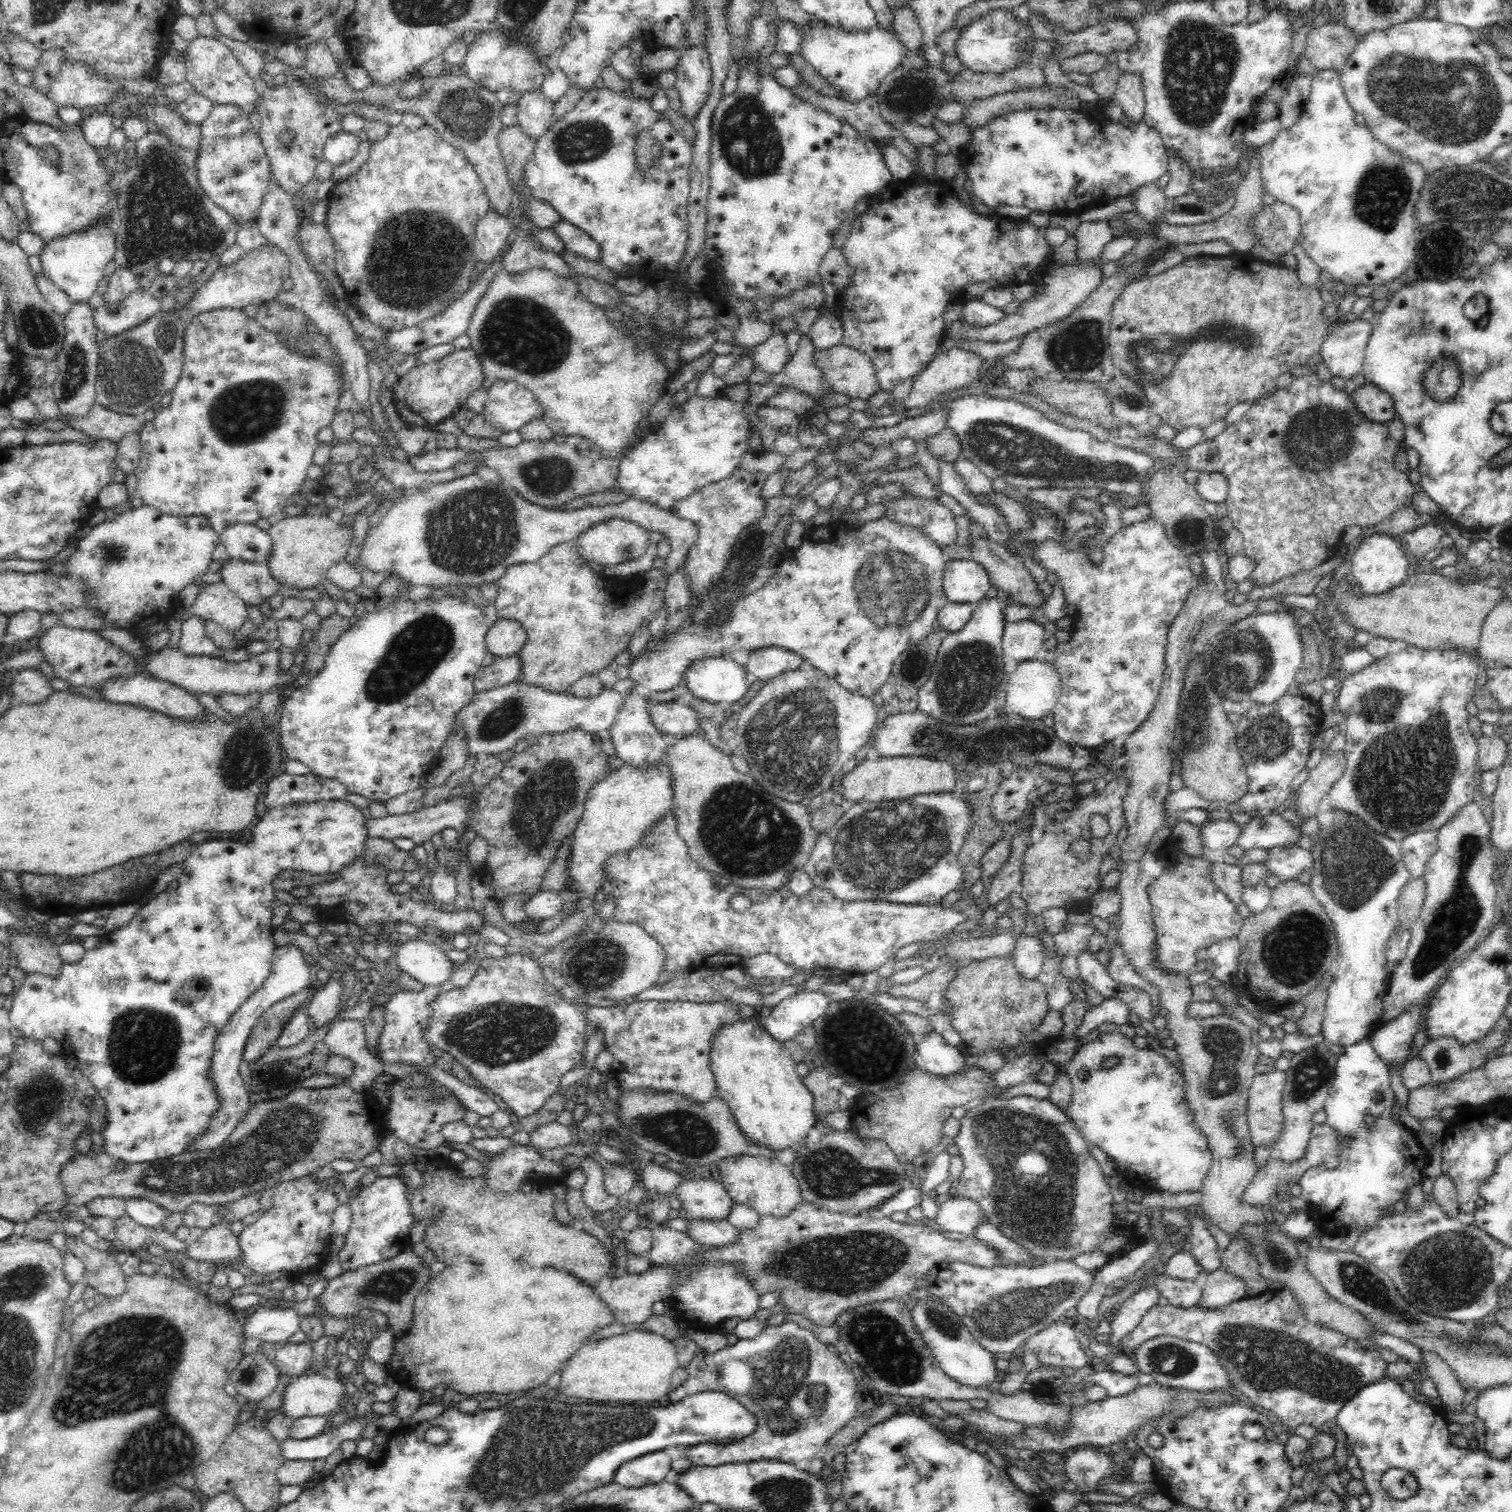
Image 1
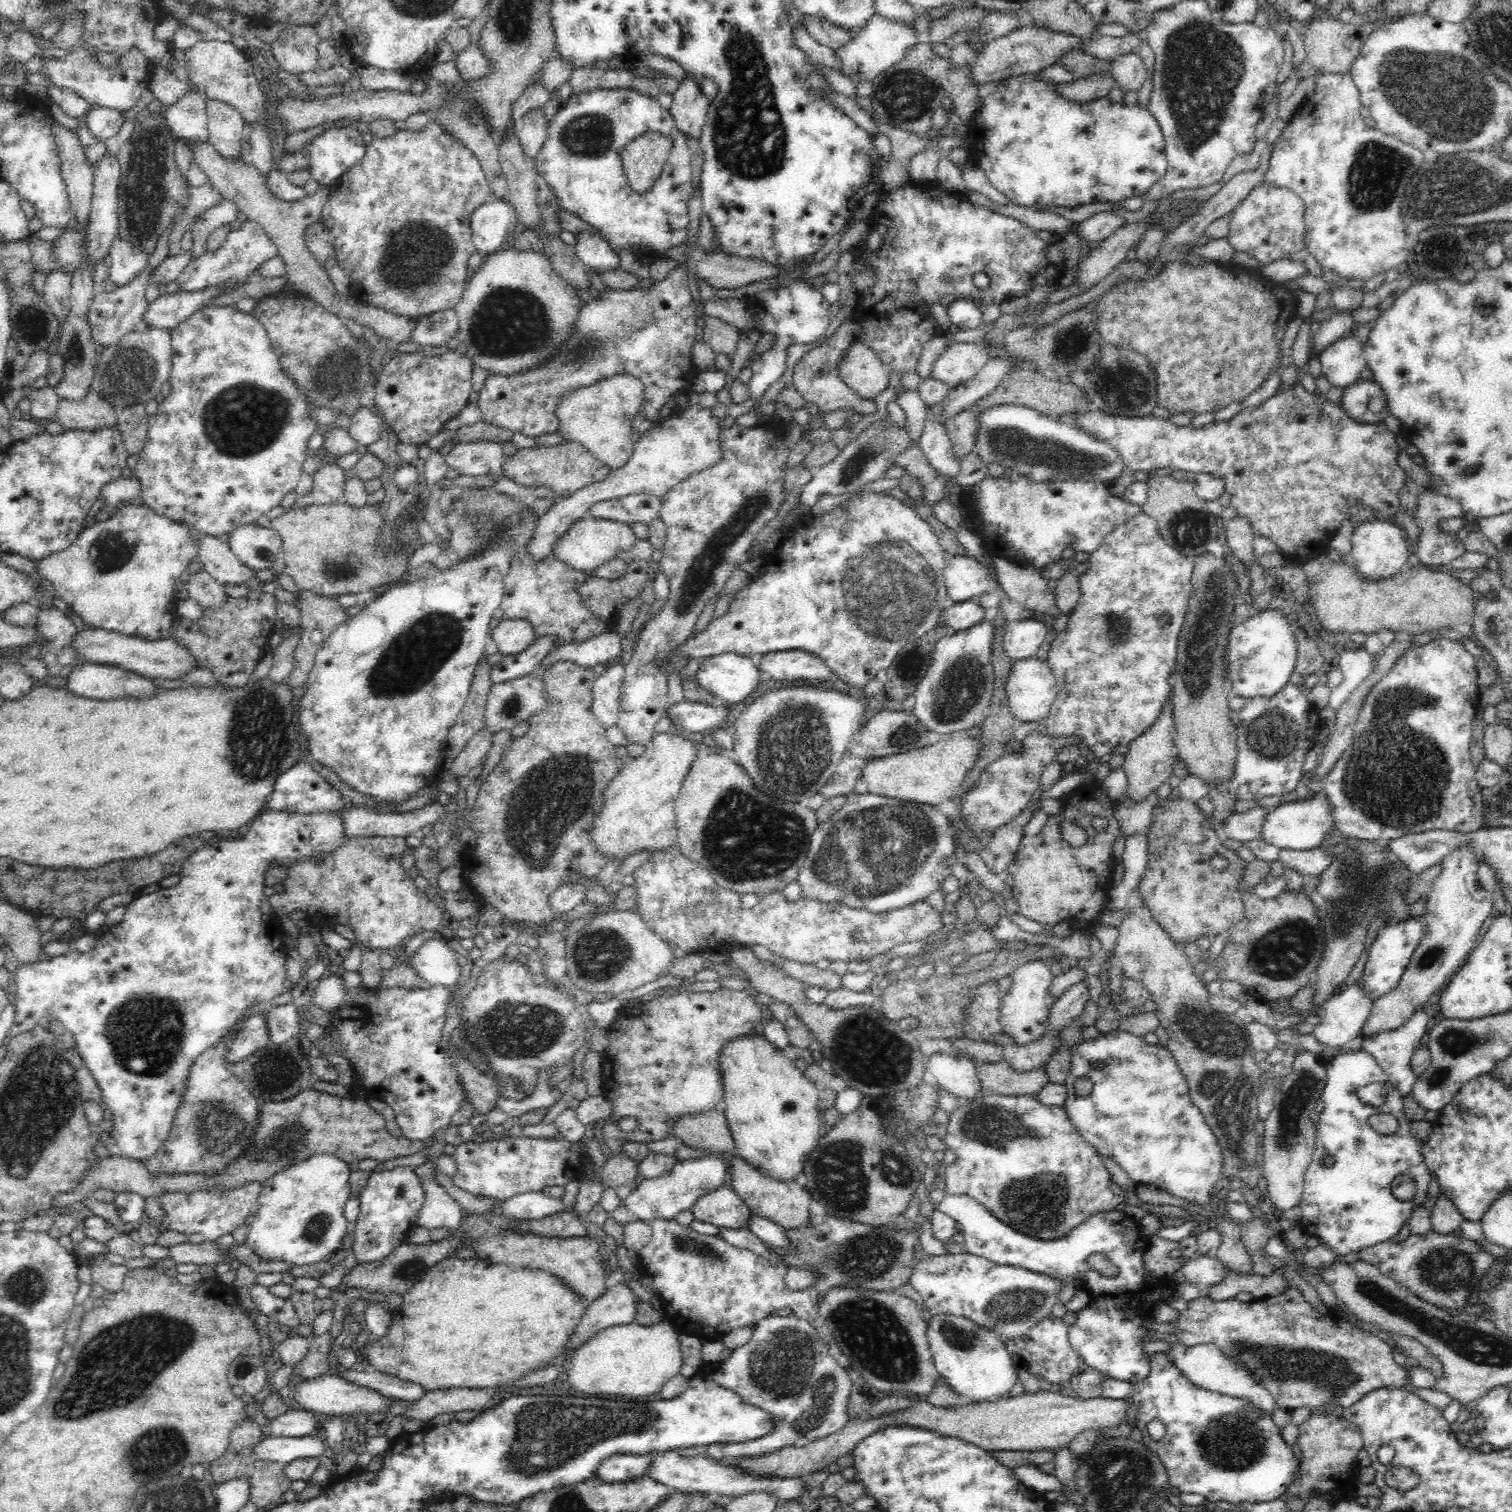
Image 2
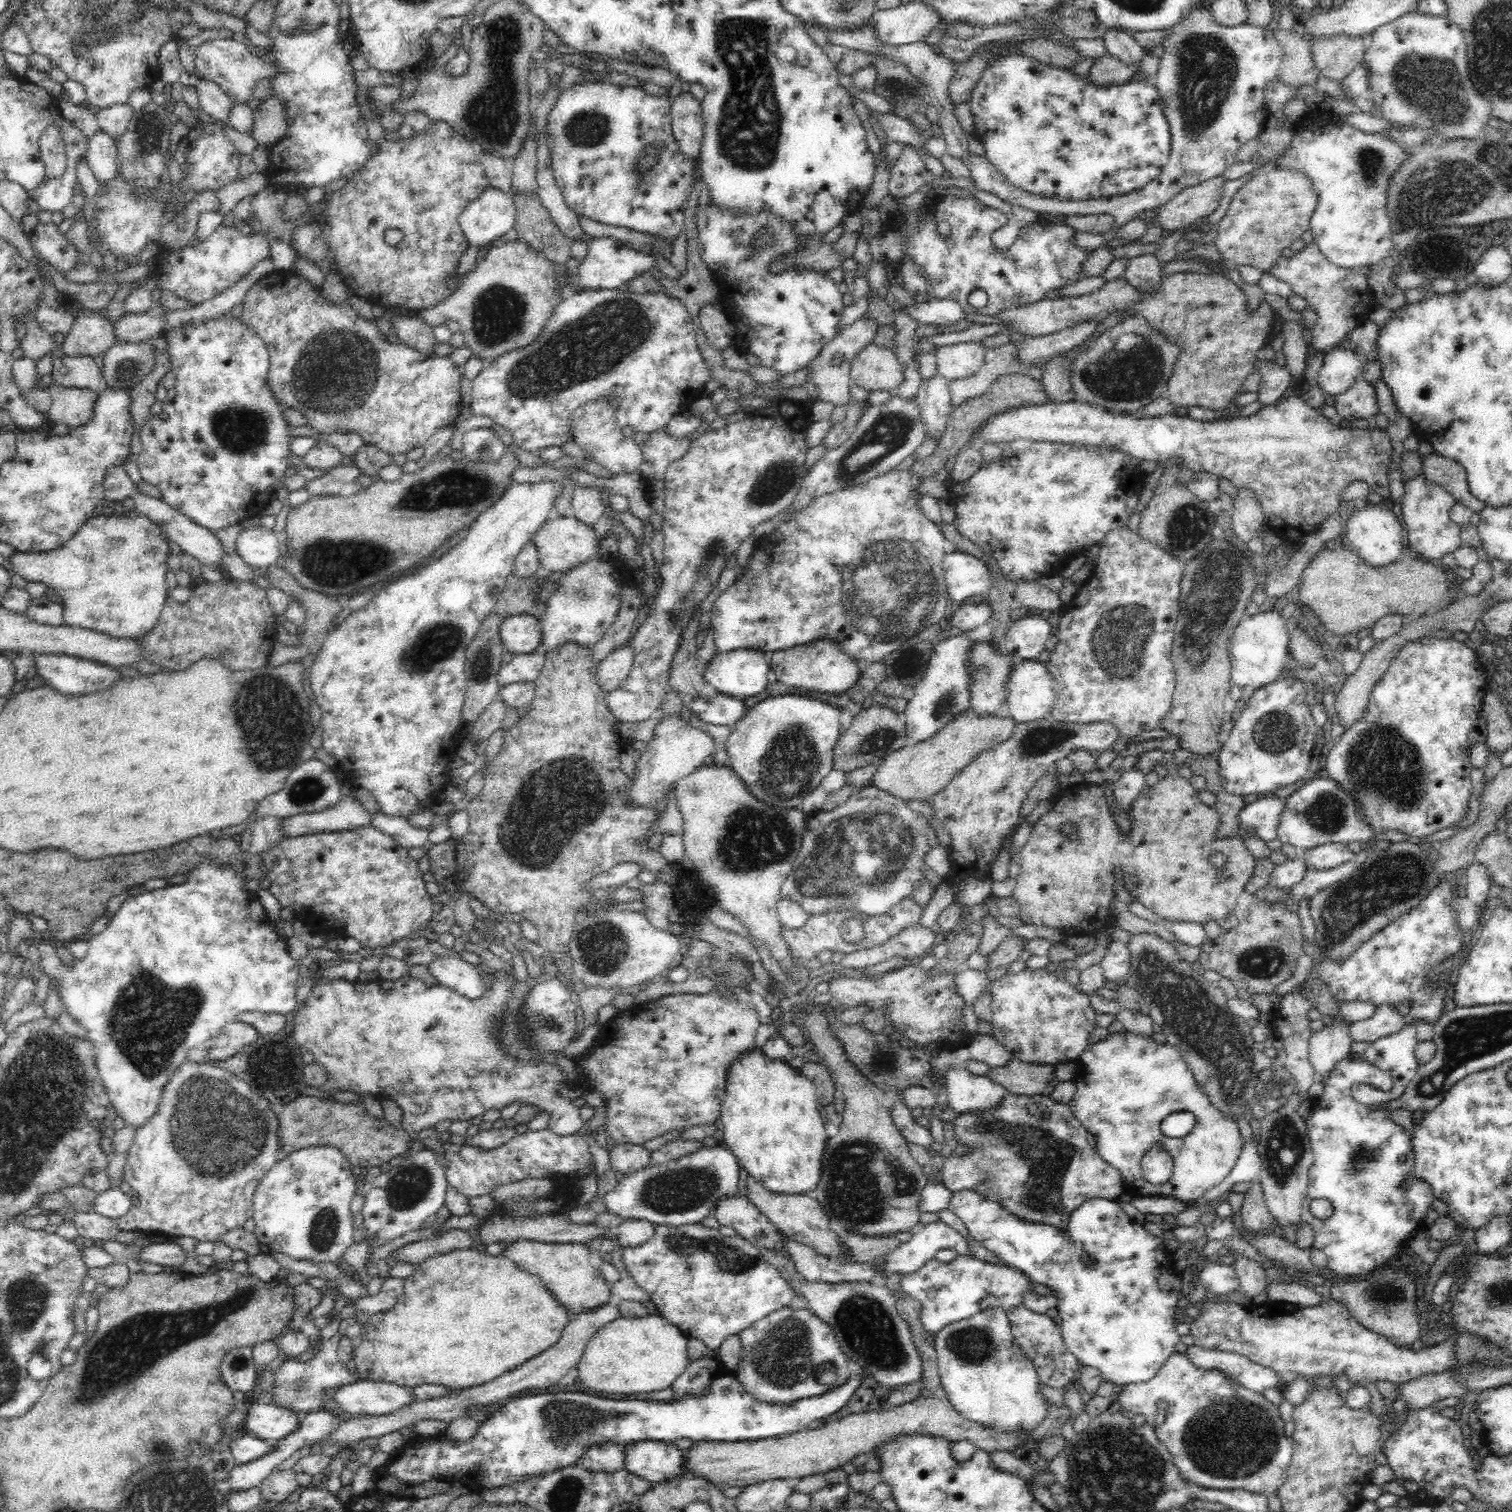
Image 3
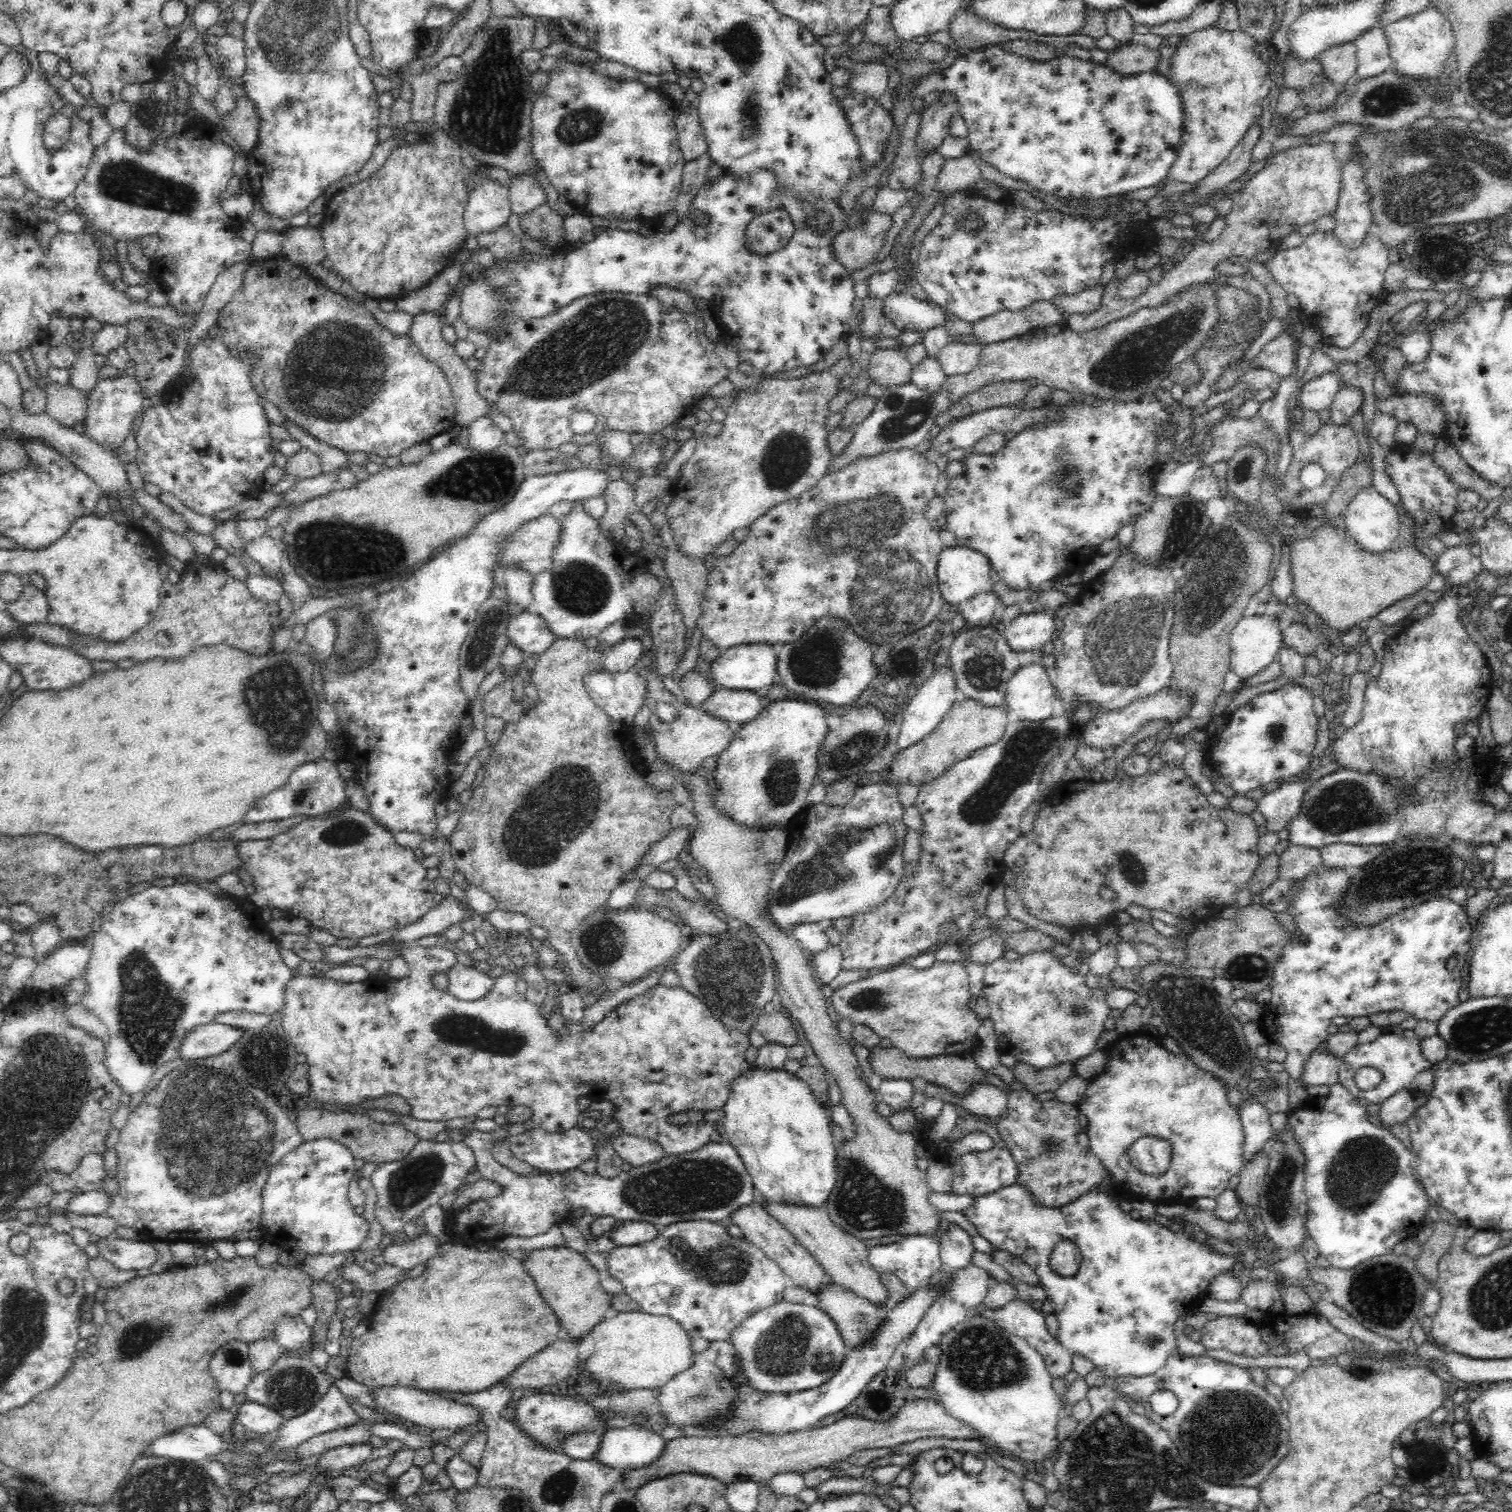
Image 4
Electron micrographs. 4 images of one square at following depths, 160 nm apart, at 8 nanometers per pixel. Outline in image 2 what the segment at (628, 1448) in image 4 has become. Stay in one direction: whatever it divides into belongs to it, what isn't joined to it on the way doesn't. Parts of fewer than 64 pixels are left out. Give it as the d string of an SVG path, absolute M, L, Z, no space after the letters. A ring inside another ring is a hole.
M667 1451L665 1455L652 1453L653 1463L648 1471L648 1476L656 1482L669 1486L674 1492L682 1494L698 1493L708 1497L724 1495L730 1500L745 1494L756 1492L770 1493L776 1497L776 1506L786 1504L800 1504L806 1506L815 1498L809 1496L807 1485L800 1476L784 1478L776 1474L750 1474L732 1463L720 1462L708 1457L696 1455L695 1457L681 1457L676 1451Z

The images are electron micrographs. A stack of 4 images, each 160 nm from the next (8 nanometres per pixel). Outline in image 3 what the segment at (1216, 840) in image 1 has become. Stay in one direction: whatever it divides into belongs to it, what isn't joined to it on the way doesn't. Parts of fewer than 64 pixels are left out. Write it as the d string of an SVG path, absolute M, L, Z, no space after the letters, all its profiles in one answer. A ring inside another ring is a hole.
M1268 796L1246 805L1238 816L1240 833L1265 843L1277 839L1278 820L1284 811L1285 802Z

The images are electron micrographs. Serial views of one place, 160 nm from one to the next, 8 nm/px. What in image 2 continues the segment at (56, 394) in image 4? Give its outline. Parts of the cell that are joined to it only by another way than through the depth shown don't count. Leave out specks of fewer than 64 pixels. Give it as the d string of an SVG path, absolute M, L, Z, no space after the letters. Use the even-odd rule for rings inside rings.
M90 391L90 394L81 401L60 401L54 419L59 420L66 431L93 431L116 428L118 420L117 413L118 410L110 405L110 403Z

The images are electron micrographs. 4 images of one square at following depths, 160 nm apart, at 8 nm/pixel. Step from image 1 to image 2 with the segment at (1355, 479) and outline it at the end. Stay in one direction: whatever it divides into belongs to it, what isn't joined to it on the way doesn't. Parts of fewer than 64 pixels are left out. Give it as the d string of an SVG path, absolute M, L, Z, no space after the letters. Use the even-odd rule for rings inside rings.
M1294 384L1289 390L1277 393L1275 396L1268 398L1261 406L1254 409L1246 408L1238 414L1235 414L1230 420L1226 422L1212 423L1206 425L1197 431L1189 428L1189 426L1179 427L1173 425L1166 419L1154 418L1151 415L1145 417L1119 417L1118 415L1109 415L1104 411L1092 409L1086 414L1078 415L1077 417L1068 416L1066 421L1070 421L1078 427L1083 428L1086 432L1089 432L1094 438L1097 438L1100 442L1107 442L1114 450L1117 450L1122 454L1122 459L1128 465L1128 471L1132 473L1146 472L1151 473L1154 470L1170 468L1176 469L1176 474L1179 476L1183 474L1200 474L1209 473L1219 477L1224 481L1225 492L1230 494L1230 502L1232 508L1236 511L1238 517L1246 518L1246 521L1250 522L1250 529L1254 533L1254 537L1264 536L1268 540L1272 541L1276 550L1286 560L1294 561L1298 560L1301 563L1306 562L1314 556L1325 554L1328 549L1329 540L1336 534L1338 527L1342 524L1342 521L1348 517L1349 511L1352 511L1353 506L1360 502L1360 508L1366 508L1374 510L1374 516L1381 521L1392 521L1392 518L1398 515L1398 495L1399 490L1405 485L1408 477L1405 475L1405 471L1397 464L1398 454L1404 448L1402 437L1390 430L1384 422L1380 423L1360 423L1356 422L1344 409L1342 409L1341 402L1332 402L1322 394L1311 393L1306 390L1302 384Z

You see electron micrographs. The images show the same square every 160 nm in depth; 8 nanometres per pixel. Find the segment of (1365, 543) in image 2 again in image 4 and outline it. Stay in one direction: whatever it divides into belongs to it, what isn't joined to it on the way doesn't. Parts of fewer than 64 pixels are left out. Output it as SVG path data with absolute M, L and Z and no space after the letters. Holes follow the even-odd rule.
M1373 485L1363 488L1350 501L1349 507L1343 512L1346 523L1346 533L1353 538L1362 549L1370 553L1385 553L1397 549L1398 530L1400 520L1394 505L1388 499L1376 492Z

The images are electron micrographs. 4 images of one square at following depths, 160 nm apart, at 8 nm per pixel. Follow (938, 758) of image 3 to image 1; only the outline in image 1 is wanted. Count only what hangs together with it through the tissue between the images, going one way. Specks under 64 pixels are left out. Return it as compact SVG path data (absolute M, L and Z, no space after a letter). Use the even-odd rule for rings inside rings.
M880 757L877 761L860 758L858 766L842 777L842 792L838 800L851 801L854 804L868 802L879 806L888 801L894 803L899 799L914 797L916 794L952 793L959 769L950 763L928 757Z

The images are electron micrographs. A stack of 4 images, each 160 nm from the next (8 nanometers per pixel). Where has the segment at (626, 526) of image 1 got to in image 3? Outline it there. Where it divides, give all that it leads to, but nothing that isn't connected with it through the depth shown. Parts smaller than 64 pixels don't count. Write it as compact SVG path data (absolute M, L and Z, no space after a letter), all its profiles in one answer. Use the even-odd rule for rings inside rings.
M551 515L549 519L531 535L531 542L537 546L541 568L550 572L567 571L572 567L587 563L599 550L600 540L593 526L580 522L575 516Z

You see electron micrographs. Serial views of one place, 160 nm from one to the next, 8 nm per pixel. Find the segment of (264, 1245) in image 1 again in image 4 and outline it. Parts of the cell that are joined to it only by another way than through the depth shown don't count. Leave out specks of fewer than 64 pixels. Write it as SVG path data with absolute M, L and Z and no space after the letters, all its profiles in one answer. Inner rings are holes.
M334 1139L303 1142L270 1169L262 1190L259 1228L264 1242L280 1246L283 1255L296 1250L303 1256L344 1254L362 1244L369 1225L354 1213L349 1188L357 1171L350 1149Z

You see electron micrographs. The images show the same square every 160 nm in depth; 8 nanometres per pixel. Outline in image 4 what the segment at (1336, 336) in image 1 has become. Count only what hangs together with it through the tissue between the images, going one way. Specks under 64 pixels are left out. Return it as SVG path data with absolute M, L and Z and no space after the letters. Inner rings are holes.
M1331 371L1303 384L1300 391L1300 404L1304 411L1313 410L1319 413L1329 408L1336 394L1346 386L1342 378L1338 372Z

